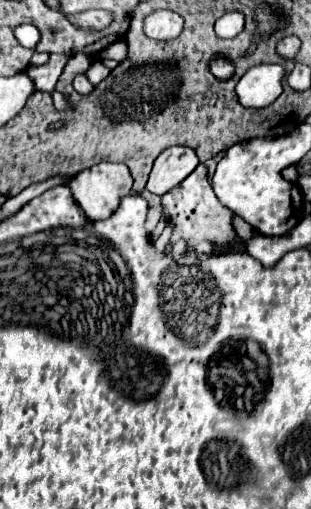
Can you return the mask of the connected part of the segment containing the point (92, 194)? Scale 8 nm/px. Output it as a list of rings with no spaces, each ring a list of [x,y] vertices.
[[[98,163],[86,171],[80,171],[72,181],[70,189],[88,215],[88,219],[108,219],[118,207],[118,199],[130,195],[132,175],[124,163]]]

